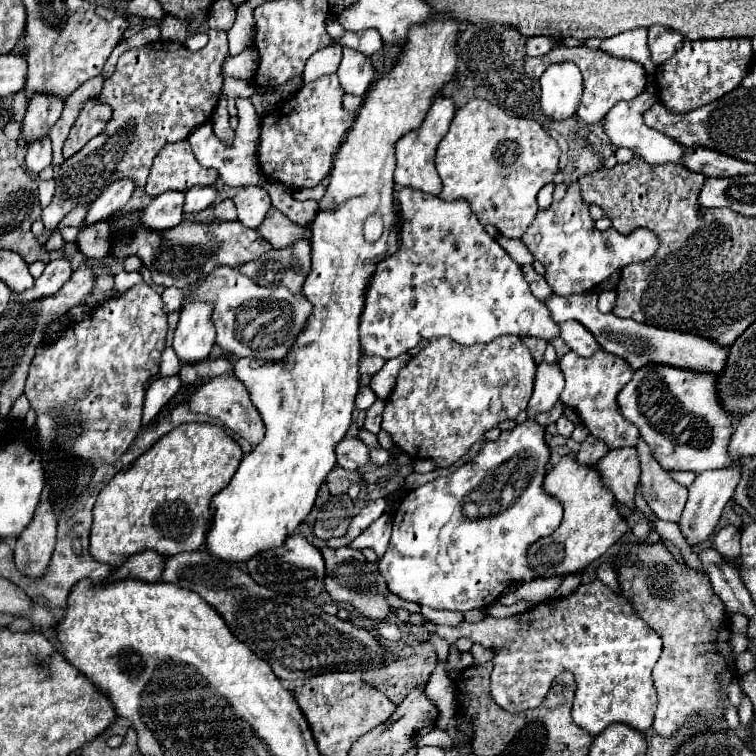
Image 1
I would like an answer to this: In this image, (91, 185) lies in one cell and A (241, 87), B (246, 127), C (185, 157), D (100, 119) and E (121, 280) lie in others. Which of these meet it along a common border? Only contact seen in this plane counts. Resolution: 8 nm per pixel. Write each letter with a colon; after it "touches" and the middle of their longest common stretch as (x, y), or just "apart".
A: touches (221, 88)
B: touches (196, 128)
C: touches (156, 155)
D: touches (99, 132)
E: apart

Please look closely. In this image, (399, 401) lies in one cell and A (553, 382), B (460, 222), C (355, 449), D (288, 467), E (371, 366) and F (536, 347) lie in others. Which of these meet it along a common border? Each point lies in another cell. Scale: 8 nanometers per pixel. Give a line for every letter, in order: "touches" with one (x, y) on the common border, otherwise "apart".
A: touches (533, 387)
B: touches (477, 342)
C: apart
D: apart
E: apart
F: touches (529, 351)

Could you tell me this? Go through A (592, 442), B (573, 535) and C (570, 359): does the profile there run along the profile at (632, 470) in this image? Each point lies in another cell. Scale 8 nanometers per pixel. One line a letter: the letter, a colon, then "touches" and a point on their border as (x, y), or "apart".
A: touches (601, 458)
B: touches (603, 484)
C: touches (623, 446)

